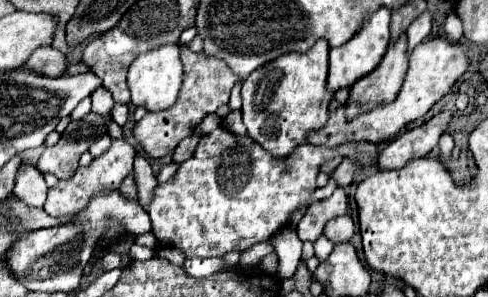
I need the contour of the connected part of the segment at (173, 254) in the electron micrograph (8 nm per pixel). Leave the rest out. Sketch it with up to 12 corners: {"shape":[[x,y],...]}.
{"shape":[[157,249],[155,255],[169,263],[183,265],[185,257],[179,249]]}

